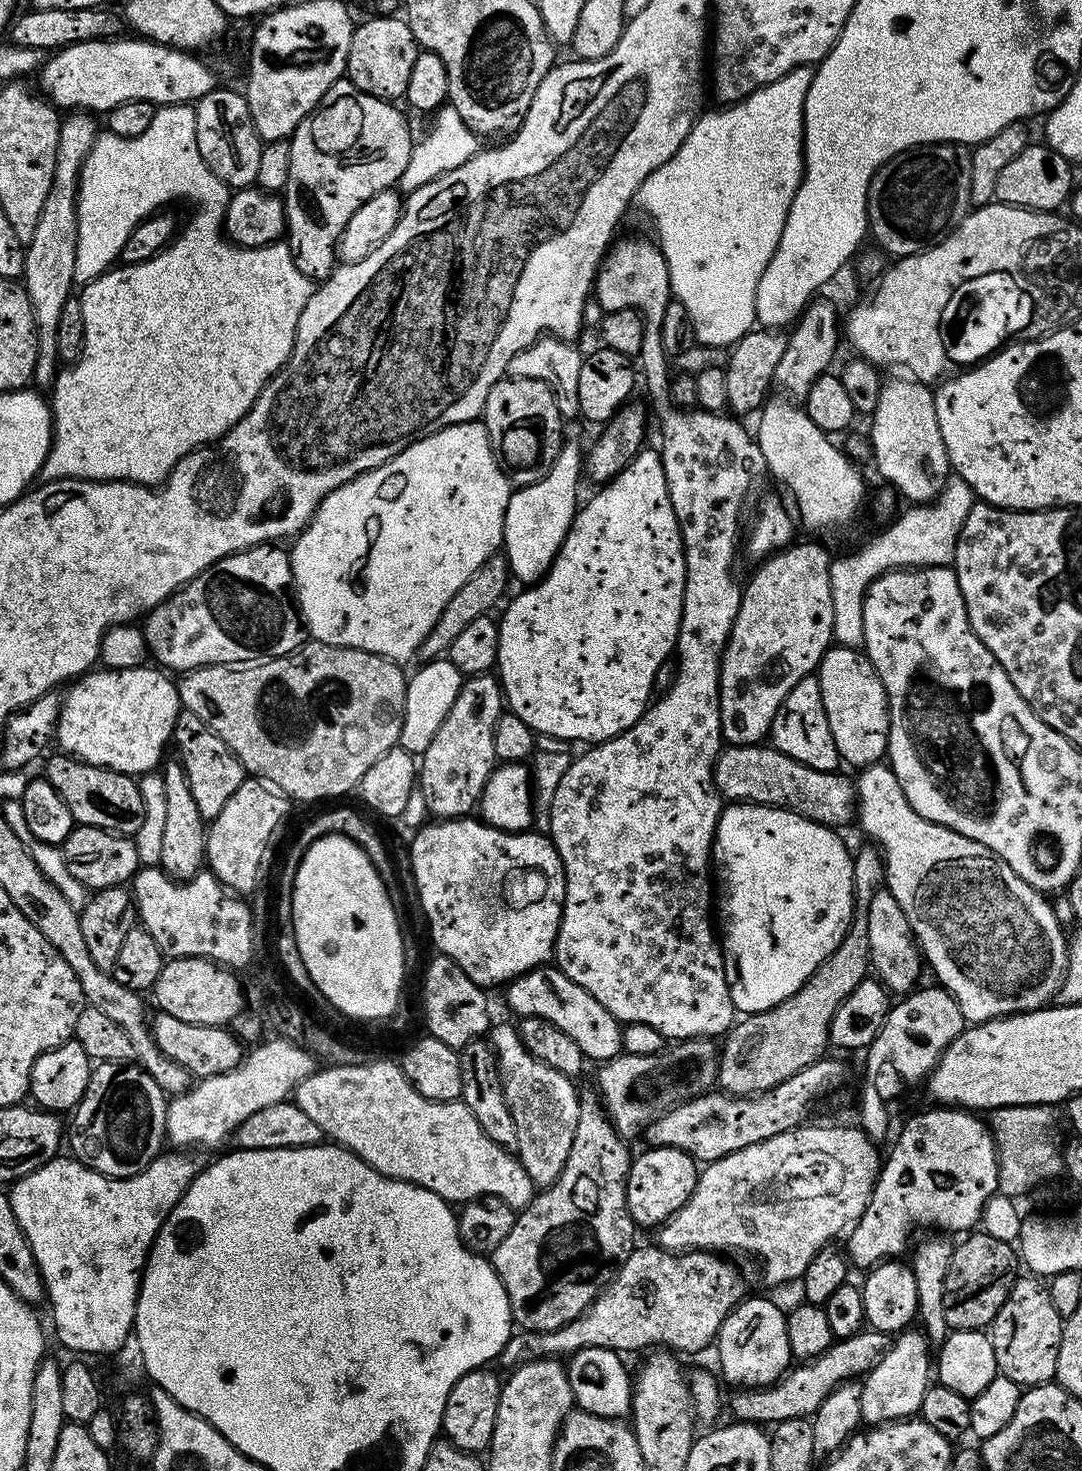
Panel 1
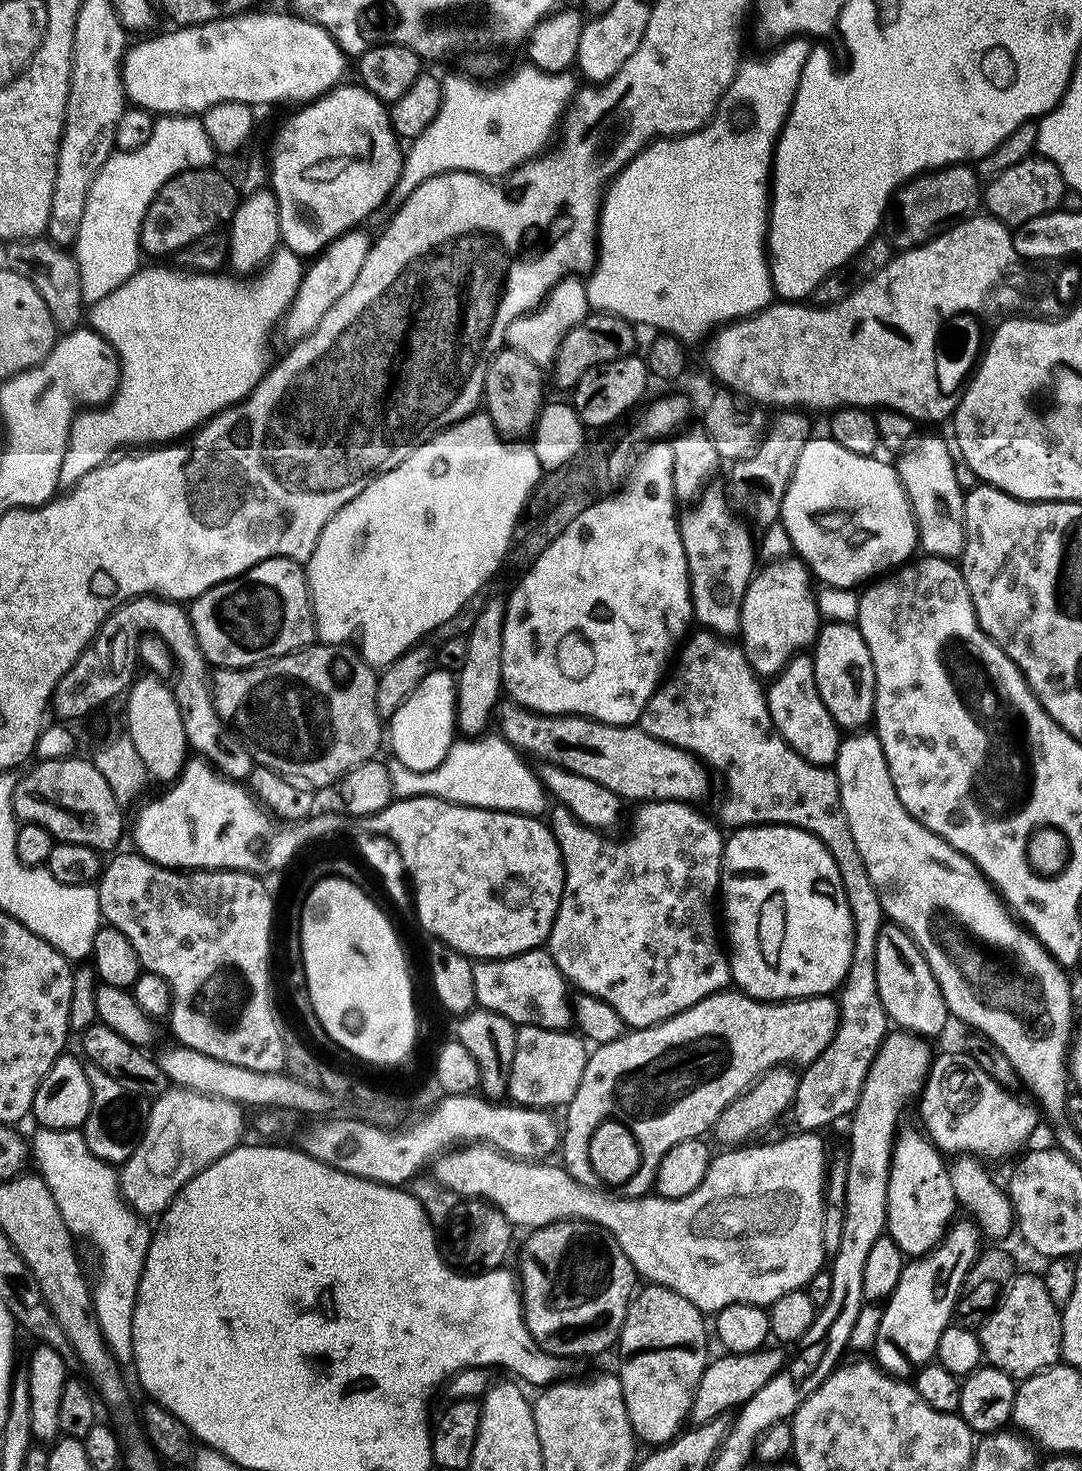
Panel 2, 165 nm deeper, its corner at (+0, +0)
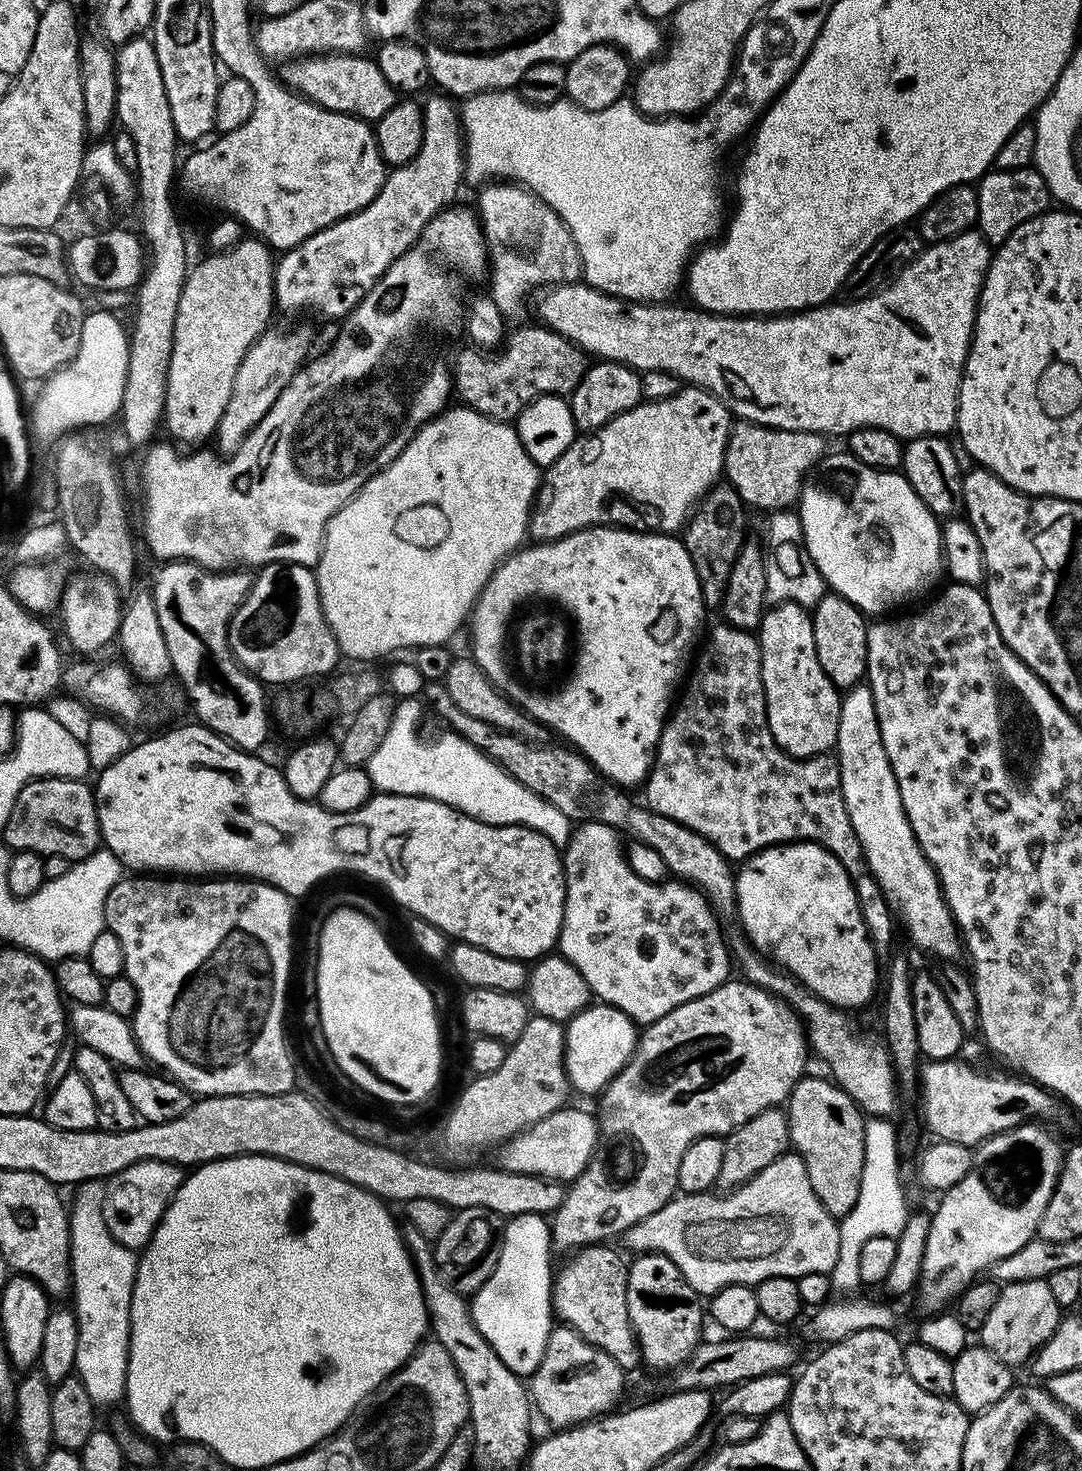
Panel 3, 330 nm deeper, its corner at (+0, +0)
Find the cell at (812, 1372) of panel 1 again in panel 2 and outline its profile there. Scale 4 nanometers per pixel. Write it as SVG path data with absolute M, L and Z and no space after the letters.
M765 1346L755 1348L752 1352L728 1352L717 1360L716 1357L709 1359L693 1396L691 1423L705 1424L715 1416L723 1416L739 1409L740 1405L754 1398L754 1394L758 1394L758 1390L762 1390L762 1386L766 1386L766 1382L770 1382L770 1378L774 1378L774 1374L778 1374L778 1370L782 1370L786 1363L785 1349L780 1346L772 1347L776 1348Z

